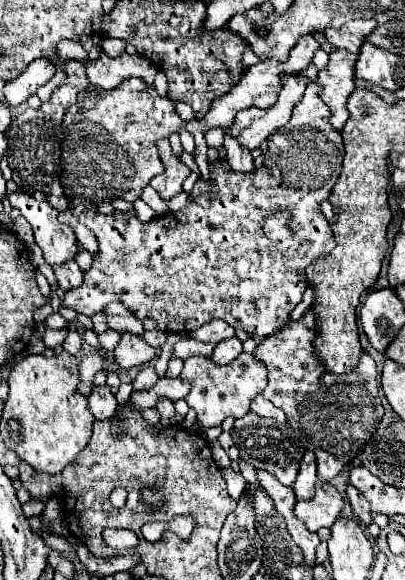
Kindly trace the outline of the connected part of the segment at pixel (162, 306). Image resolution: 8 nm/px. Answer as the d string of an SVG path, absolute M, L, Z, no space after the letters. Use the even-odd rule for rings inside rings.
M308 83L288 125L276 129L276 133L268 137L268 151L254 161L254 173L234 173L228 163L220 161L212 165L210 177L218 191L210 195L210 207L200 207L192 201L184 209L156 217L150 223L140 223L132 211L118 211L114 215L102 215L98 211L82 213L78 221L96 235L100 245L90 271L84 273L82 287L68 291L62 305L66 303L66 307L92 317L109 303L120 301L128 305L138 319L156 319L158 329L166 333L190 333L214 319L224 319L234 329L244 329L258 337L278 333L288 323L290 313L302 301L308 287L304 269L318 257L328 255L336 245L334 233L320 209L320 203L328 199L330 189L338 181L344 157L342 135L328 125L330 115L328 105L320 99L320 85ZM276 207L292 213L292 227L296 233L292 239L272 241L264 235L262 221Z

